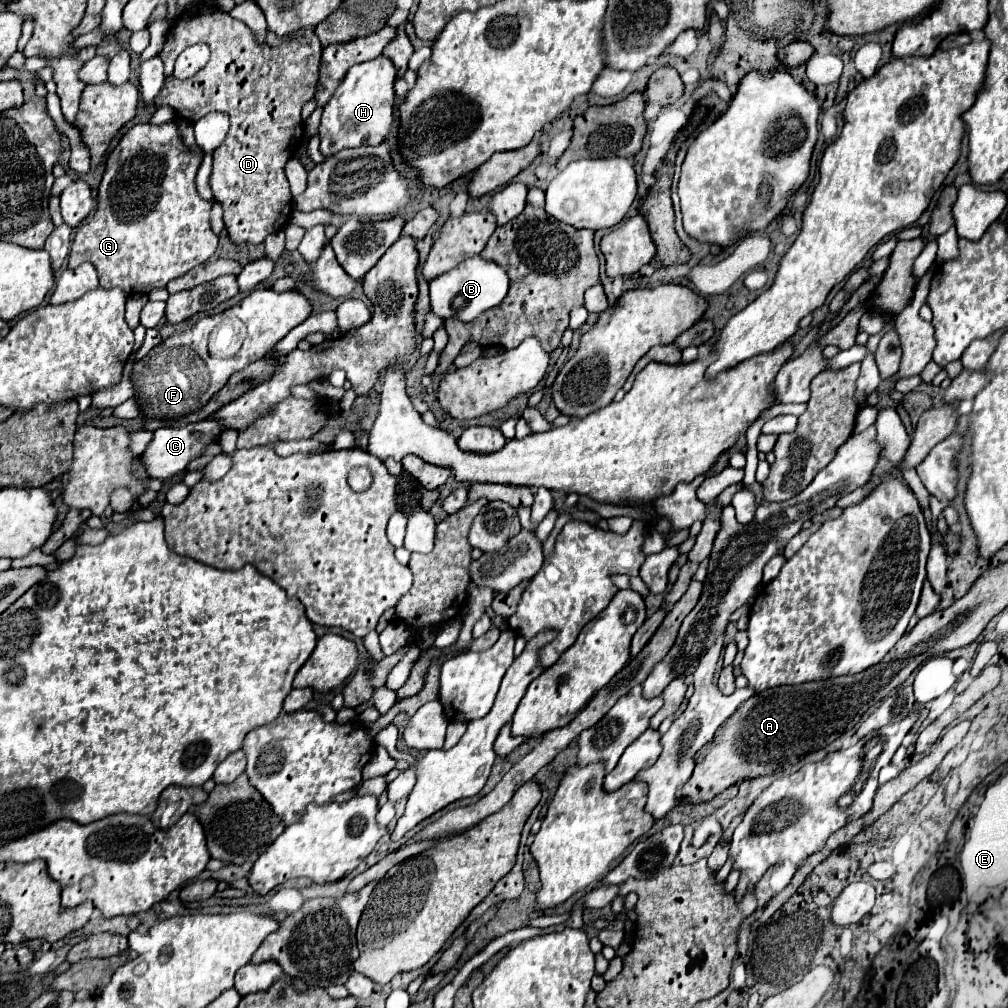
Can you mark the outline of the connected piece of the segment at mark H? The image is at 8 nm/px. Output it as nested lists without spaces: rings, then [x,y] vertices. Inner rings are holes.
[[[378,56],[374,60],[354,64],[330,102],[324,106],[322,122],[320,122],[320,152],[324,156],[332,152],[340,152],[344,148],[360,148],[360,146],[378,146],[384,142],[392,128],[392,112],[396,102],[394,92],[396,70],[386,56]]]

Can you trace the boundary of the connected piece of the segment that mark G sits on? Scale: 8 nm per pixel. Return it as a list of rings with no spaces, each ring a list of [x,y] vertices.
[[[174,122],[170,124],[160,124],[160,126],[154,126],[154,124],[136,124],[132,126],[122,138],[120,142],[116,144],[116,148],[108,154],[108,160],[106,160],[106,172],[102,176],[102,182],[100,182],[100,192],[98,192],[98,206],[96,206],[96,212],[94,212],[94,218],[88,222],[88,226],[80,226],[74,234],[74,240],[72,240],[72,248],[70,248],[70,268],[76,268],[80,266],[82,262],[92,262],[96,272],[98,272],[98,278],[100,278],[100,286],[102,288],[122,288],[126,294],[148,294],[150,290],[154,288],[164,288],[170,280],[186,274],[190,268],[198,266],[198,264],[204,264],[214,252],[216,252],[216,246],[218,246],[218,236],[212,232],[212,226],[210,226],[210,210],[212,210],[212,202],[206,202],[198,196],[196,192],[196,170],[200,166],[202,158],[200,156],[194,156],[184,144],[182,144],[182,138],[178,134],[178,128]]]

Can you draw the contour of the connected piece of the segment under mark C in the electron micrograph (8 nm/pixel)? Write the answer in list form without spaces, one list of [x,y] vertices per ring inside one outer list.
[[[206,418],[206,420],[194,422],[194,424],[184,424],[184,426],[164,426],[164,428],[158,428],[154,432],[154,438],[152,438],[150,446],[142,454],[146,470],[150,472],[152,478],[170,480],[172,476],[184,472],[186,466],[194,458],[198,458],[210,442],[220,438],[222,432],[224,432],[224,424],[222,424],[222,420],[216,420],[216,418]]]

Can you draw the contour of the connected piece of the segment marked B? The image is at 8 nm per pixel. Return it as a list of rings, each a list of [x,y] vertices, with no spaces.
[[[480,254],[462,260],[456,268],[440,274],[430,282],[430,306],[440,318],[458,318],[462,322],[472,322],[482,312],[498,306],[508,294],[510,278],[504,268],[492,260],[484,260]]]

